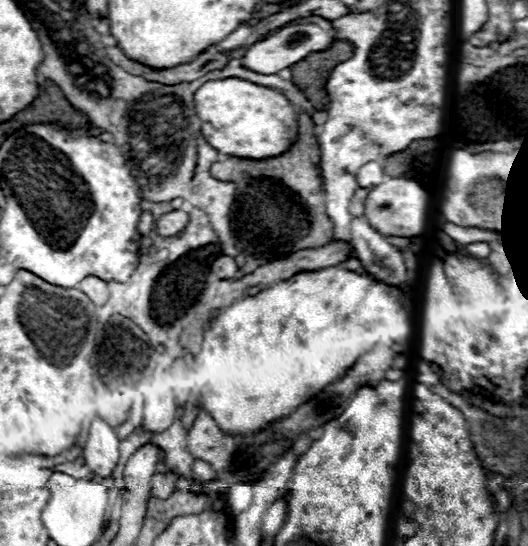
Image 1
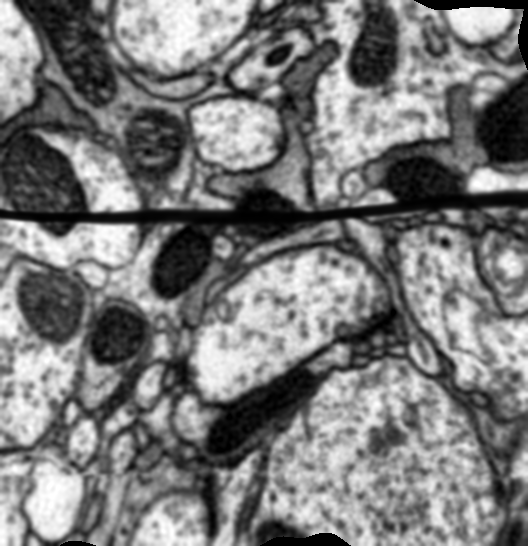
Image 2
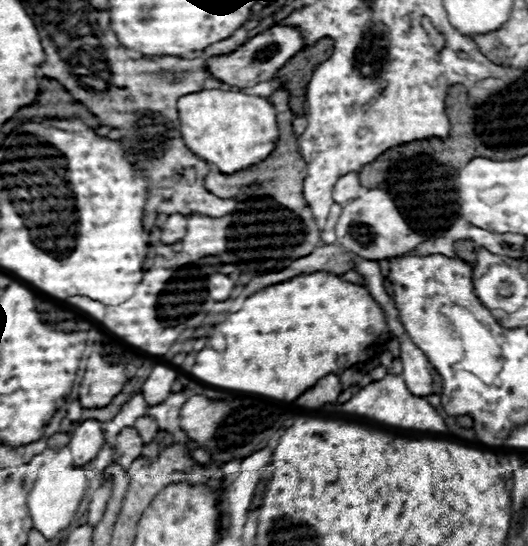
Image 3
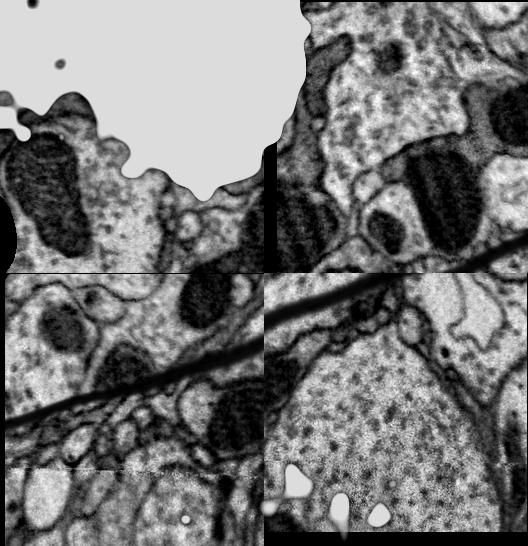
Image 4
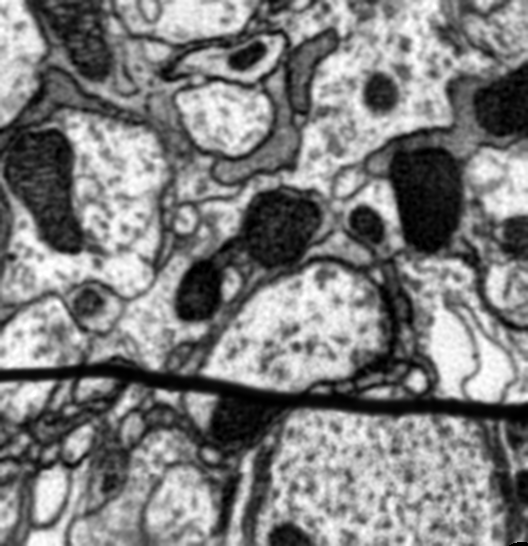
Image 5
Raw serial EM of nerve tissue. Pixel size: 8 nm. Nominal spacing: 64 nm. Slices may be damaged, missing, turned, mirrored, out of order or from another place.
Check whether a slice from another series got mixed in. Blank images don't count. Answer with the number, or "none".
none

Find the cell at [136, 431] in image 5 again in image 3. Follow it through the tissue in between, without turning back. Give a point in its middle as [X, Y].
[129, 446]

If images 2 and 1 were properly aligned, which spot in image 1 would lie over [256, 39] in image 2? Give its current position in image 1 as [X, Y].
[262, 26]

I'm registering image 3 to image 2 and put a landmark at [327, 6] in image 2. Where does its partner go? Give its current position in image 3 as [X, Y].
[325, 3]

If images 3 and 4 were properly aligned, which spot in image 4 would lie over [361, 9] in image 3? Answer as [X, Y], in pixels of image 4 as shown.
[378, 10]

